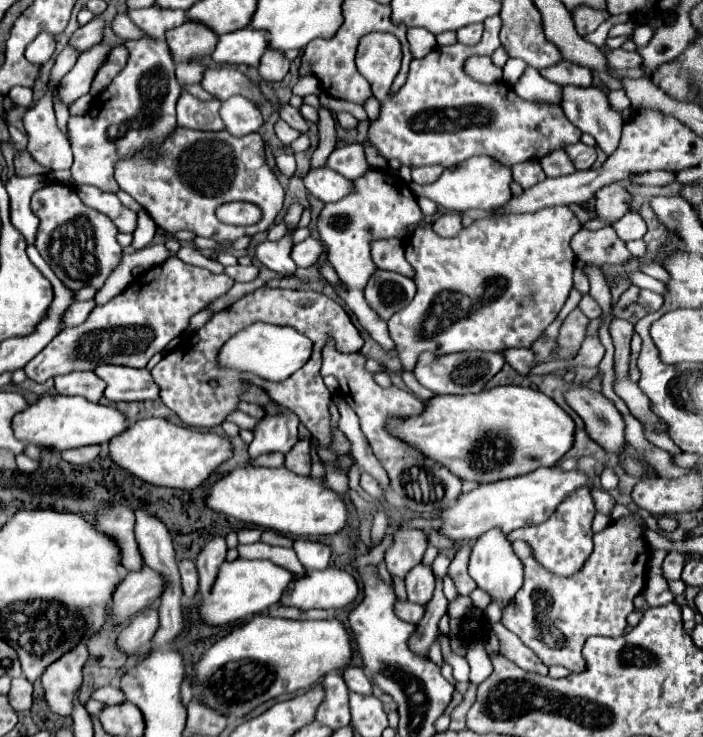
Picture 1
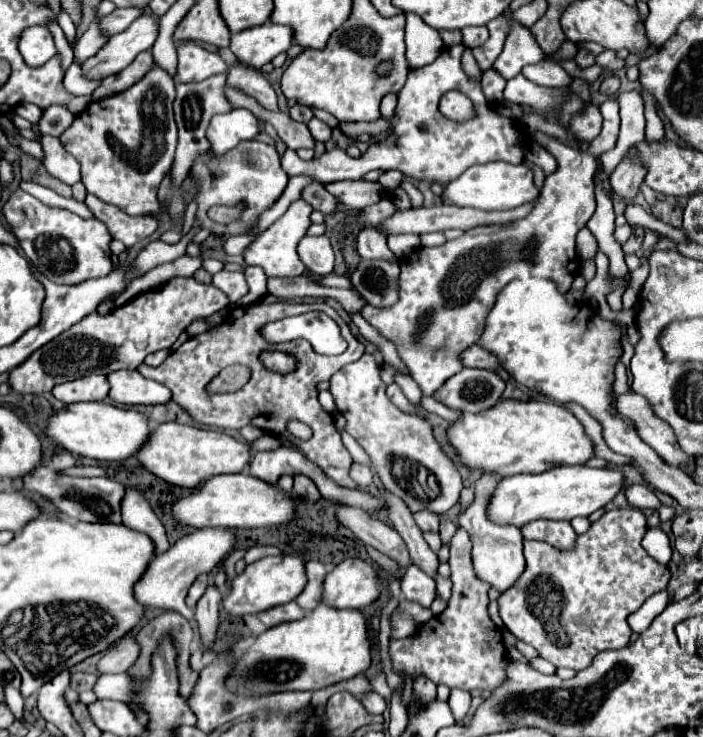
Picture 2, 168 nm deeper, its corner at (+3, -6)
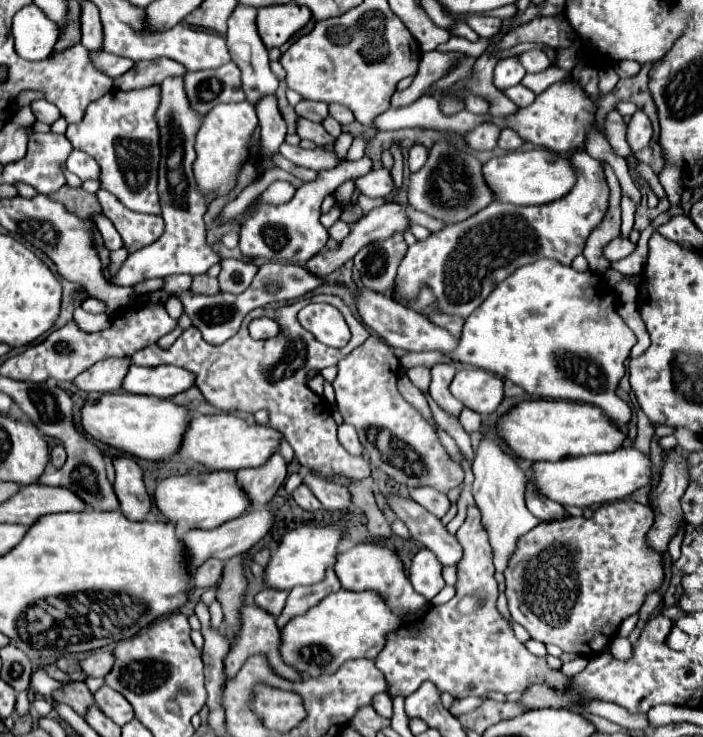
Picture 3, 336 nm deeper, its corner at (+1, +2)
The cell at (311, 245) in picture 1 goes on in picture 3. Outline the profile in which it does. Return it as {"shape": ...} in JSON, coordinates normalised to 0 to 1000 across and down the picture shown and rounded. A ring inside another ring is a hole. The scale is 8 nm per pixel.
{"shape":[[[482,299],[482,301],[477,301],[471,309],[468,309],[468,323],[471,326],[477,326],[477,328],[485,328],[494,318],[496,318],[496,304],[491,304],[488,299]]]}

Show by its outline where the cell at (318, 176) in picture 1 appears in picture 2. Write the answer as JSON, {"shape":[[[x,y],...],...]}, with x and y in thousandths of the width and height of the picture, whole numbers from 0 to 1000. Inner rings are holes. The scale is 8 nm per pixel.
{"shape":[[[471,247],[462,252],[485,277],[516,285],[548,269],[548,258],[539,247]]]}

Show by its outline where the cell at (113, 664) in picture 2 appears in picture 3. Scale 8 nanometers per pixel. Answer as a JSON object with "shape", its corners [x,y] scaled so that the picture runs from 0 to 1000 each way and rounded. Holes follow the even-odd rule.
{"shape":[[[141,879],[132,882],[118,898],[118,909],[124,912],[124,917],[152,917],[161,909],[164,901],[164,887],[158,879]]]}

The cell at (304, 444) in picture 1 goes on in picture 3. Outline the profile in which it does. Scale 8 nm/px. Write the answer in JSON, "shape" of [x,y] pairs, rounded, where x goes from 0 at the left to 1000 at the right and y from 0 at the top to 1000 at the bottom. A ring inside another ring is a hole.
{"shape":[[[431,654],[420,668],[417,668],[417,678],[437,695],[451,695],[457,687],[454,687],[454,678],[448,678],[445,668],[437,662],[437,657]]]}

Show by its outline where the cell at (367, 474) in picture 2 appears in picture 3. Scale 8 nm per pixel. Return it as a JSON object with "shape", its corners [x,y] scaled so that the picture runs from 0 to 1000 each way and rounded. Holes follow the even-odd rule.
{"shape":[[[485,575],[482,578],[482,600],[491,605],[491,611],[502,619],[514,619],[516,616],[516,605],[508,594],[508,586],[499,575]]]}

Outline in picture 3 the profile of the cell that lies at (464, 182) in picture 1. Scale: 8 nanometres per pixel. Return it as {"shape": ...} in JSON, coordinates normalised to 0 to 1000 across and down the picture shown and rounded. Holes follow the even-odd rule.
{"shape":[[[733,204],[716,212],[698,214],[687,223],[687,244],[701,261],[704,274],[721,274],[733,280],[758,280],[758,277],[778,277],[789,269],[807,263],[815,250],[818,239],[807,214],[798,214],[778,204]]]}

